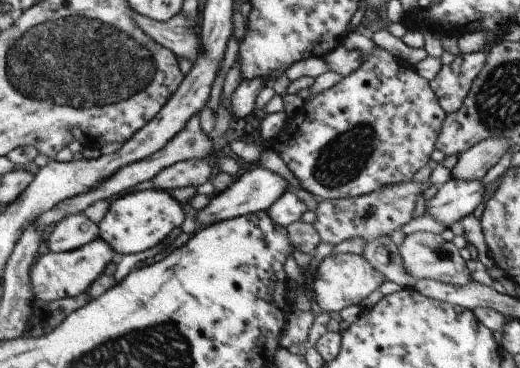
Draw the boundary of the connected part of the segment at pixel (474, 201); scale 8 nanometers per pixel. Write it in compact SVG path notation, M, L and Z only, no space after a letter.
M451 178L438 187L430 201L426 201L424 214L448 228L475 213L475 209L483 203L486 203L483 181L457 181Z

